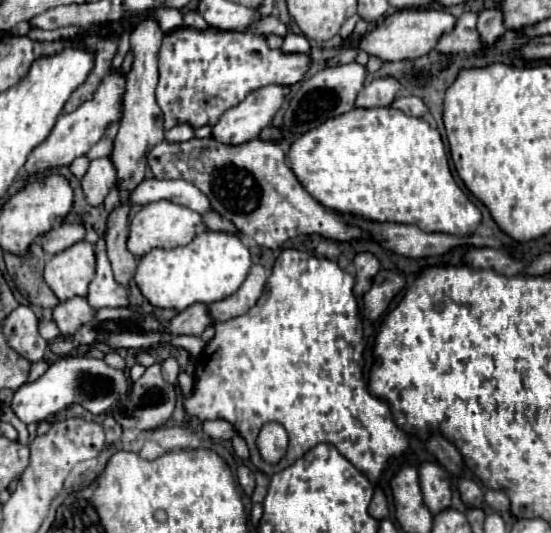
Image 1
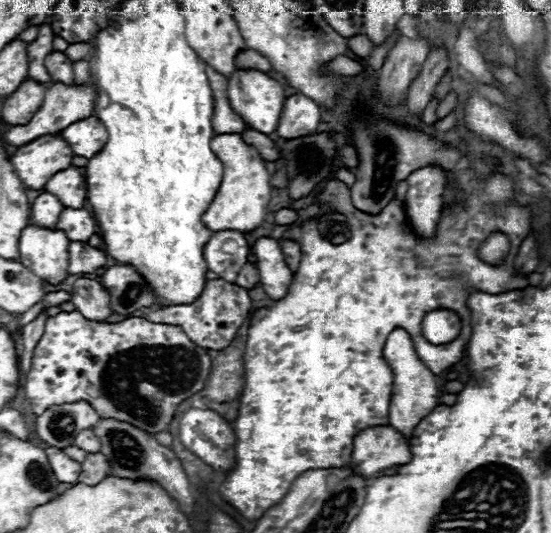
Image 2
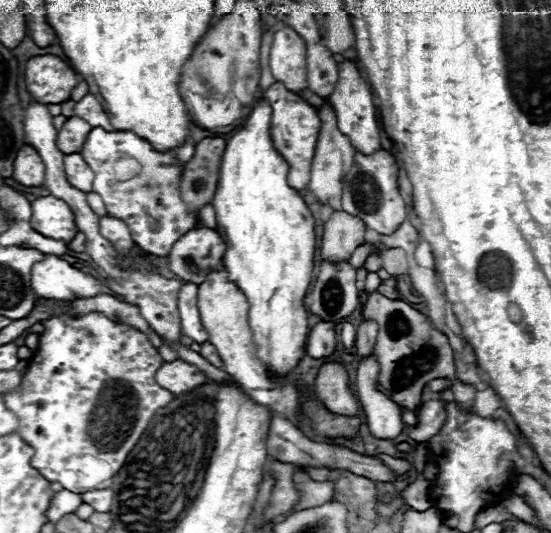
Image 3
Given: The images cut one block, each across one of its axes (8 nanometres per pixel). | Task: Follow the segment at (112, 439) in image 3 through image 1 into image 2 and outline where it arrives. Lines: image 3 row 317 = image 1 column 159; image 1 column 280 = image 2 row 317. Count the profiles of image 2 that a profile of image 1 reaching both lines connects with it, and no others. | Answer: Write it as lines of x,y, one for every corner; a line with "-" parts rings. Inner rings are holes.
74,310
46,320
44,334
32,352
24,394
34,414
42,414
54,404
86,400
100,418
116,418
156,434
168,428
182,400
204,388
210,368
208,350
196,346
180,326
156,324
144,318
104,324
92,322

